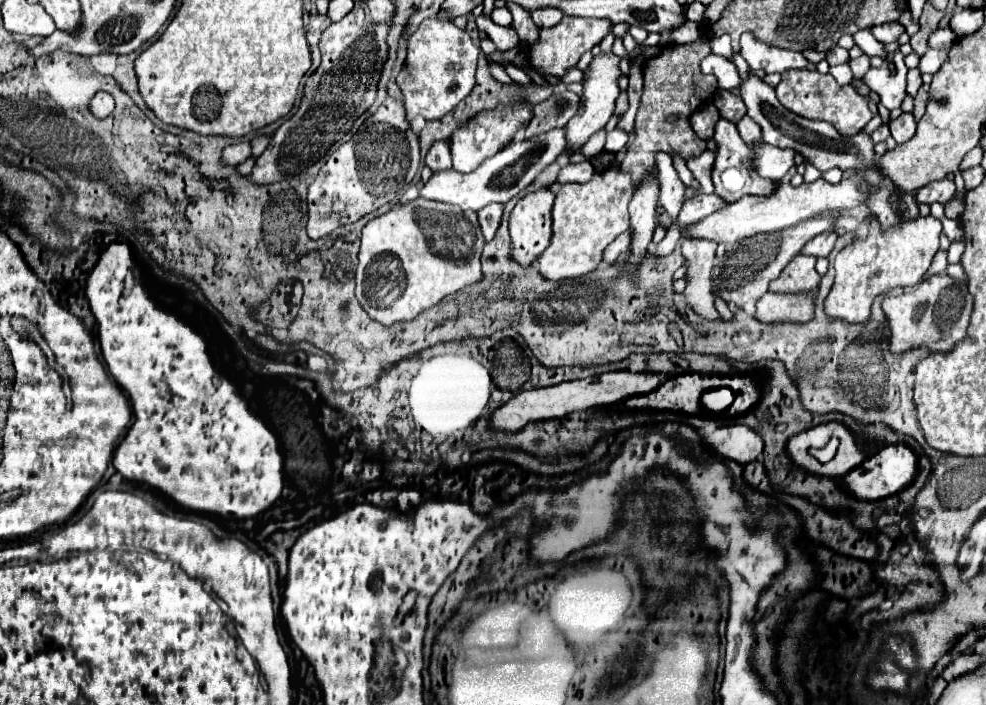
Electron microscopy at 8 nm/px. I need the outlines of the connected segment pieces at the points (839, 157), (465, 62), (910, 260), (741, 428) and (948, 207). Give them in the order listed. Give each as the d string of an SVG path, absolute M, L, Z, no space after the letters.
M749 70L747 80L739 84L739 94L747 106L747 116L751 116L763 130L763 140L779 146L779 148L793 148L799 154L805 156L805 160L813 162L815 168L821 172L837 166L841 170L847 168L873 168L875 162L875 152L873 152L873 142L867 134L859 132L855 136L839 136L837 130L829 122L819 122L819 120L807 120L797 116L795 112L789 112L775 96L773 86L765 84L759 76L755 76L753 70Z
M437 16L423 20L409 38L407 60L397 76L397 84L405 98L407 120L417 114L425 120L437 120L453 110L475 86L477 56L479 48L473 44L467 30Z
M867 216L867 238L855 238L835 258L835 284L825 300L825 312L831 318L843 318L847 322L865 322L873 300L897 286L911 288L921 282L931 266L931 260L939 248L941 220L929 216L917 216L913 220L901 220L893 228L883 230L875 216Z
M745 424L721 426L713 434L703 436L703 440L721 458L737 460L741 464L757 460L763 452L763 436Z
M953 198L953 200L949 200L949 204L945 204L945 218L959 220L959 218L961 218L961 214L963 214L963 210L965 210L963 200Z

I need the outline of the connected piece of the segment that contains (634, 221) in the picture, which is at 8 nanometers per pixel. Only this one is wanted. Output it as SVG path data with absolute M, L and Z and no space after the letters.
M649 174L635 188L635 196L629 202L631 232L633 232L631 256L629 256L631 264L641 262L651 242L653 230L657 226L657 198L659 198L659 180L655 174L653 176Z

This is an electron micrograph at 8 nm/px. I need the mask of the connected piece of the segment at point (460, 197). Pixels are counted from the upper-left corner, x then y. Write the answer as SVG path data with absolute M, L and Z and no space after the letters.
M553 128L545 134L533 136L529 140L527 138L525 140L515 140L513 144L505 146L495 156L481 162L469 174L461 174L453 168L435 172L429 178L429 182L425 182L419 196L427 198L427 200L437 200L437 202L449 202L449 204L459 206L461 210L475 210L475 212L485 208L491 202L505 204L513 196L517 196L521 190L525 190L551 162L555 162L555 158L561 152L565 152L565 148L567 148L567 138L565 136L567 136L565 128Z

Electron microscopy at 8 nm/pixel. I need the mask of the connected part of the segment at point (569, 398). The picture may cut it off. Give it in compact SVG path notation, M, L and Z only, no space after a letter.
M615 370L615 372L605 372L599 376L583 378L583 380L573 380L573 382L561 382L557 386L549 388L535 388L527 392L515 394L507 404L503 404L499 410L493 412L493 422L491 426L497 430L521 430L527 422L535 420L547 420L547 418L561 418L569 412L575 410L587 410L591 406L611 406L619 404L631 396L637 394L647 394L655 390L661 384L661 378L665 374L661 372L631 372L631 370Z

